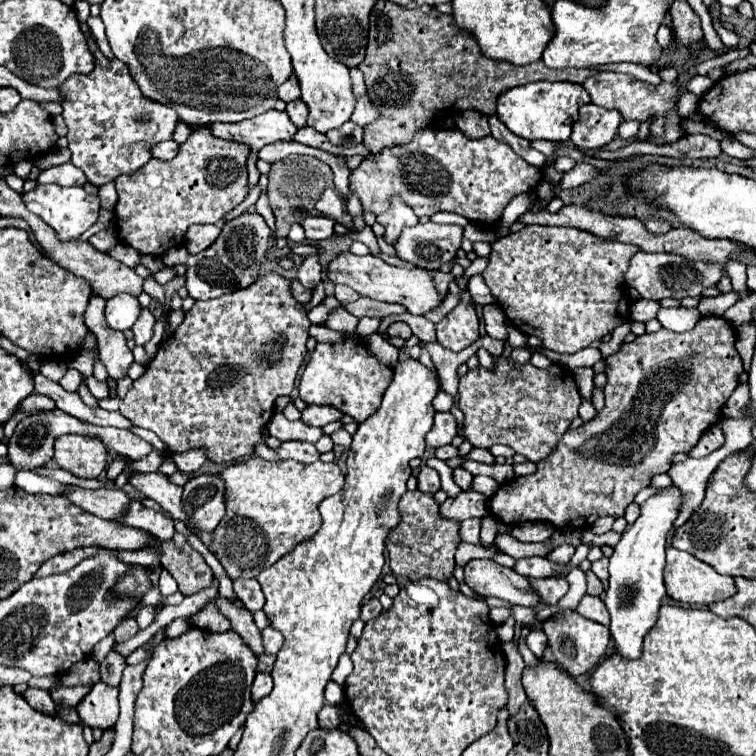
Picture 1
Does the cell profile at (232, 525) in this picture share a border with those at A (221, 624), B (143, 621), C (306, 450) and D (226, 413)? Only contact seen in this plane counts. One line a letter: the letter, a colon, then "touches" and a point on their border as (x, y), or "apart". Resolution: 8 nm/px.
A: apart
B: apart
C: touches (300, 461)
D: touches (241, 458)

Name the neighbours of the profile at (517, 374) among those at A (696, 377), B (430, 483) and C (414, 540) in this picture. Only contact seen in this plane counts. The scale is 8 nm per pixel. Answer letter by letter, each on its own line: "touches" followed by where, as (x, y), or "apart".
A: touches (554, 449)
B: apart
C: apart

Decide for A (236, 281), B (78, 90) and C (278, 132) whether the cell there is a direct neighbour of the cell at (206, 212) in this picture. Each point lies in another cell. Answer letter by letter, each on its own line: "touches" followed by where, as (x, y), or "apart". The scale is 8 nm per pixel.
A: touches (171, 247)
B: touches (133, 172)
C: touches (236, 141)

